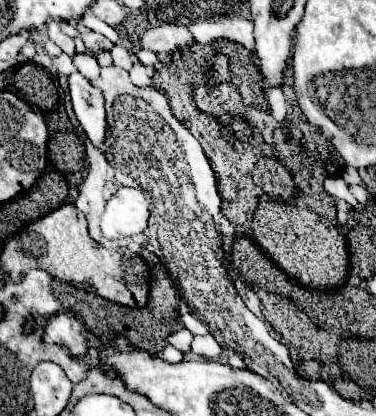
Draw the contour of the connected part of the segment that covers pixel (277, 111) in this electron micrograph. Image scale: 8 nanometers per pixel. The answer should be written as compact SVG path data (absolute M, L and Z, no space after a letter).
M268 90L266 92L266 98L270 102L270 110L272 110L272 116L284 124L286 122L286 112L288 112L288 104L286 104L286 98L284 98L284 92L282 90Z

